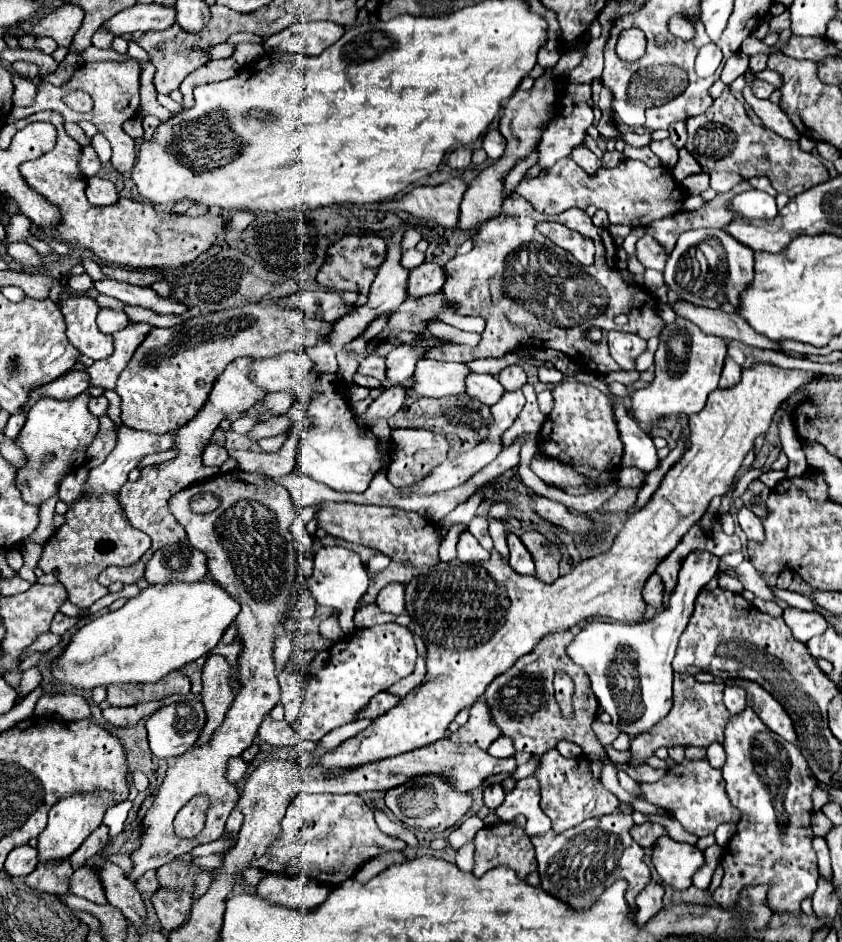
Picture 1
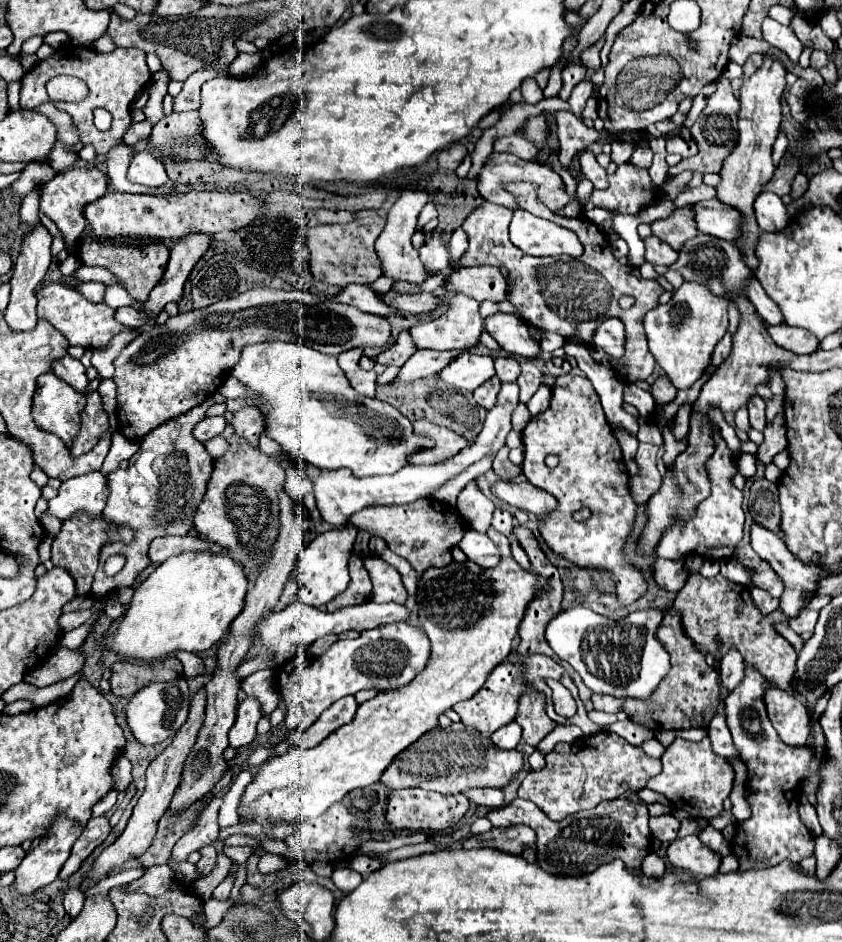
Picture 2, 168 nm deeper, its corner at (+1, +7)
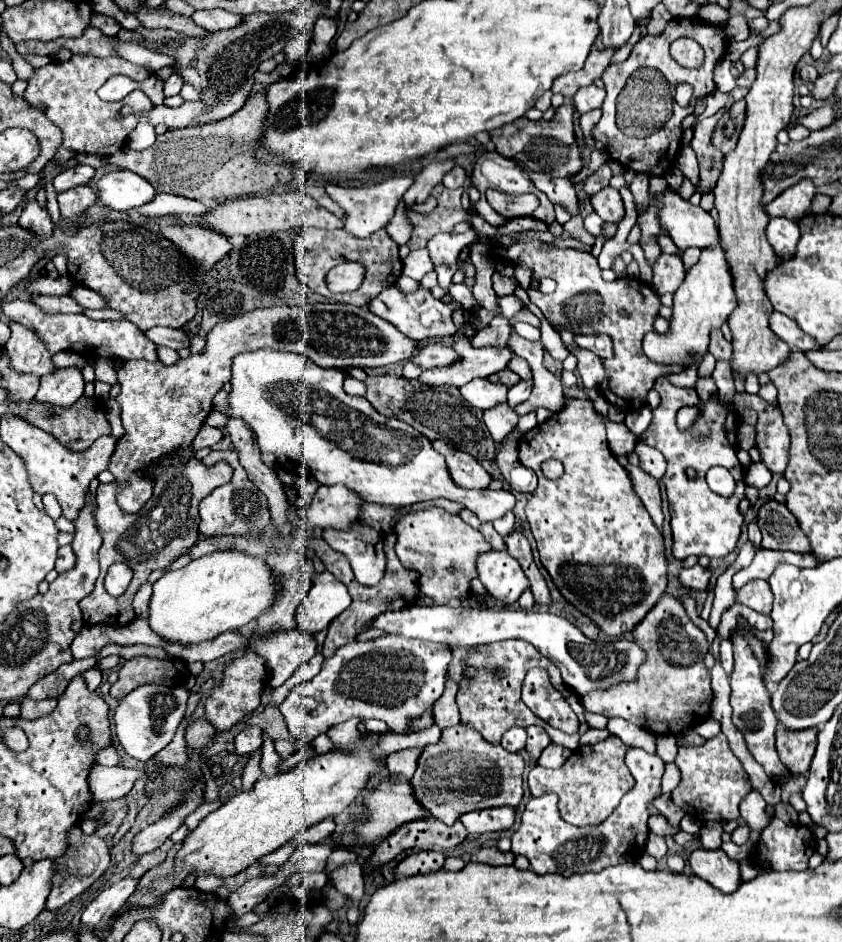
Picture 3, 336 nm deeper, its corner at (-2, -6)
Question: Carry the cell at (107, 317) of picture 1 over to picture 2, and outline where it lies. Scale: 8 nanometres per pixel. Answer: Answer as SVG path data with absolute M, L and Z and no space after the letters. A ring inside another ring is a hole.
M121 307L115 311L115 319L127 327L143 327L149 321L149 315L143 315L133 307Z

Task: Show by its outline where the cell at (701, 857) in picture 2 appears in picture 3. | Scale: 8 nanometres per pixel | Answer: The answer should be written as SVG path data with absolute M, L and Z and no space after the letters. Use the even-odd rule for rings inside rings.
M698 848L688 856L688 864L698 878L706 880L724 894L734 892L742 882L738 862L730 860L724 850Z

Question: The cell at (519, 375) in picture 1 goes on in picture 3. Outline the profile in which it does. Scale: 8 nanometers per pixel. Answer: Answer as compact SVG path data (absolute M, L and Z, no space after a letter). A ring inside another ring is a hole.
M506 368L506 370L500 370L500 372L492 374L492 376L490 376L490 380L492 380L492 382L502 382L504 386L508 386L508 388L510 388L510 386L514 386L516 382L520 382L520 376Z

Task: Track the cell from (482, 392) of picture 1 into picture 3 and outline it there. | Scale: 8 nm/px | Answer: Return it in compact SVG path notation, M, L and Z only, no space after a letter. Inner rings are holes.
M498 404L494 408L488 408L484 410L484 424L486 428L490 430L494 442L500 442L504 440L512 430L514 426L518 424L518 414L508 408L506 404Z

